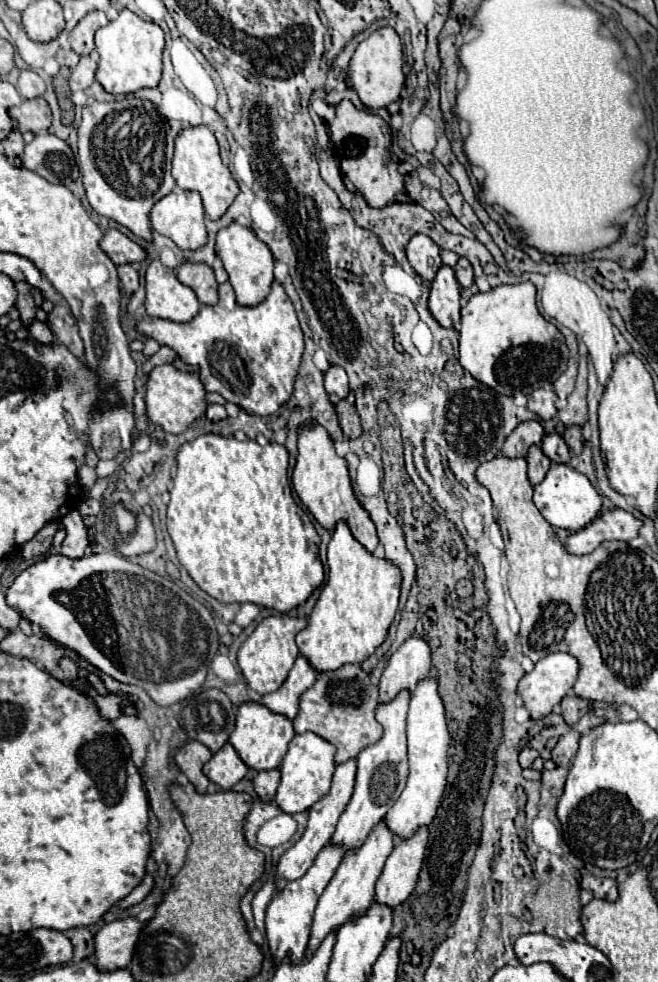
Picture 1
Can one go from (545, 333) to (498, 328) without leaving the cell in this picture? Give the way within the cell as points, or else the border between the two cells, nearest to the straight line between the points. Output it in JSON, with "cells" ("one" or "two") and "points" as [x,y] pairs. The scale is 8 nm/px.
{"cells":"one","points":[[522,324]]}

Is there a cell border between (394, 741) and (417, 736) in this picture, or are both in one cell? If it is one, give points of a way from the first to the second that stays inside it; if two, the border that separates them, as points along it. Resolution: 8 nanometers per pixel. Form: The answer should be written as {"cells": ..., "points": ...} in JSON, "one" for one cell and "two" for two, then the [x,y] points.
{"cells":"two","points":[[384,820],[387,811],[401,796],[407,782],[408,741],[406,738],[406,720],[410,696]]}

